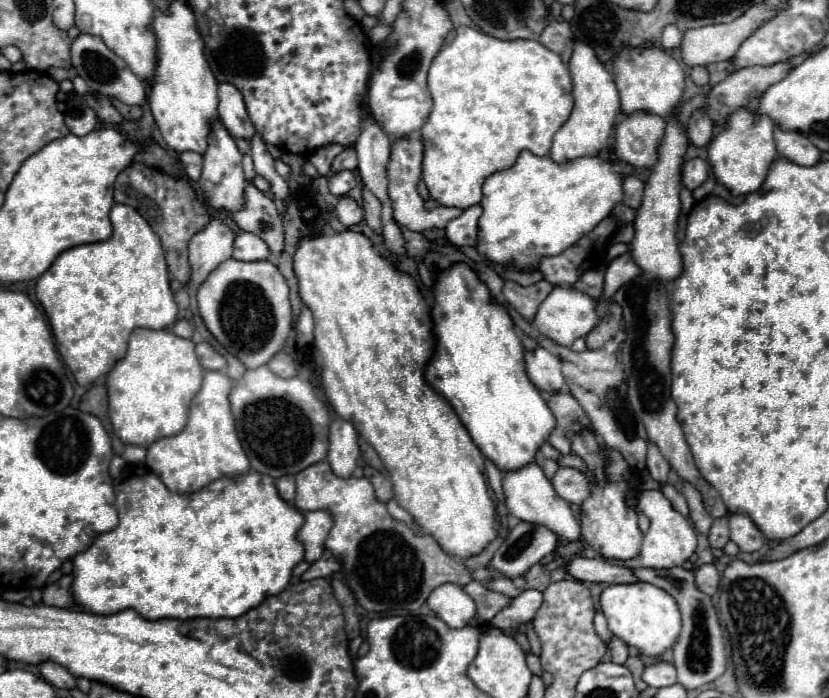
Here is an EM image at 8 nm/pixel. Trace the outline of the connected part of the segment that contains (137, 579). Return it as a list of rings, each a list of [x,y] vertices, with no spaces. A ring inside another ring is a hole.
[[[125,466],[121,476],[115,480],[115,508],[119,512],[119,526],[111,532],[103,532],[97,536],[97,540],[91,544],[89,550],[77,554],[73,558],[73,584],[71,584],[71,596],[73,600],[85,610],[93,614],[115,614],[125,608],[135,610],[145,620],[163,620],[163,618],[177,618],[177,620],[189,620],[189,618],[239,618],[251,608],[259,606],[267,596],[275,596],[281,590],[287,588],[291,570],[295,564],[303,560],[303,546],[295,542],[295,530],[303,526],[303,514],[297,512],[291,504],[283,502],[275,490],[275,480],[267,478],[267,474],[249,472],[245,476],[239,476],[237,480],[221,478],[211,482],[199,492],[193,494],[173,494],[165,488],[165,484],[147,468],[147,466]]]

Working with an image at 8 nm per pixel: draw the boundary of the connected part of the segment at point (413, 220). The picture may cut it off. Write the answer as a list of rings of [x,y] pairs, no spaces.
[[[397,138],[391,152],[389,162],[389,198],[393,202],[395,220],[409,230],[425,232],[431,228],[443,228],[451,218],[457,218],[461,214],[459,208],[447,208],[447,216],[441,216],[441,208],[427,210],[423,204],[423,198],[417,192],[417,184],[421,180],[421,160],[423,160],[423,142],[419,138]]]

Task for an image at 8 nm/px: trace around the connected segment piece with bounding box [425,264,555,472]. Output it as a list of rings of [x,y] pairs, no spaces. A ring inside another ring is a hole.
[[[455,264],[447,272],[439,274],[433,296],[435,308],[431,314],[439,342],[425,370],[427,382],[453,406],[455,414],[487,460],[491,460],[501,472],[521,470],[523,466],[535,462],[539,448],[555,430],[555,416],[525,372],[525,350],[513,330],[507,310],[499,302],[493,302],[487,286],[465,264]]]

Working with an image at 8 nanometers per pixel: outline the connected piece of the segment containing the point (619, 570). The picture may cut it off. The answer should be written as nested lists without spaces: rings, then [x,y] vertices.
[[[575,558],[567,564],[567,572],[581,582],[603,582],[603,584],[633,584],[639,578],[625,566],[605,562],[601,558]]]

